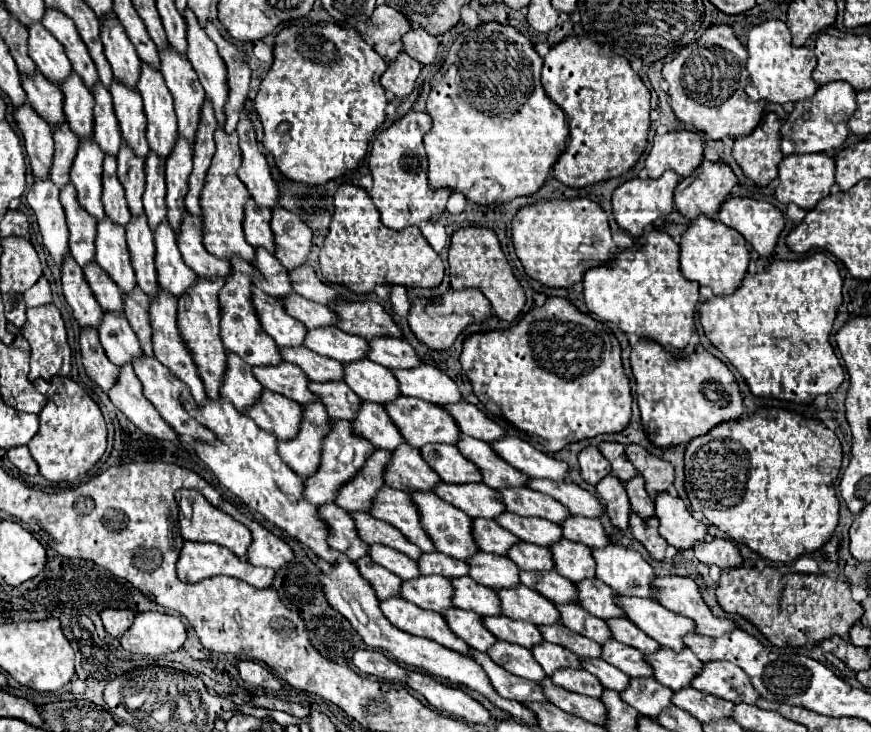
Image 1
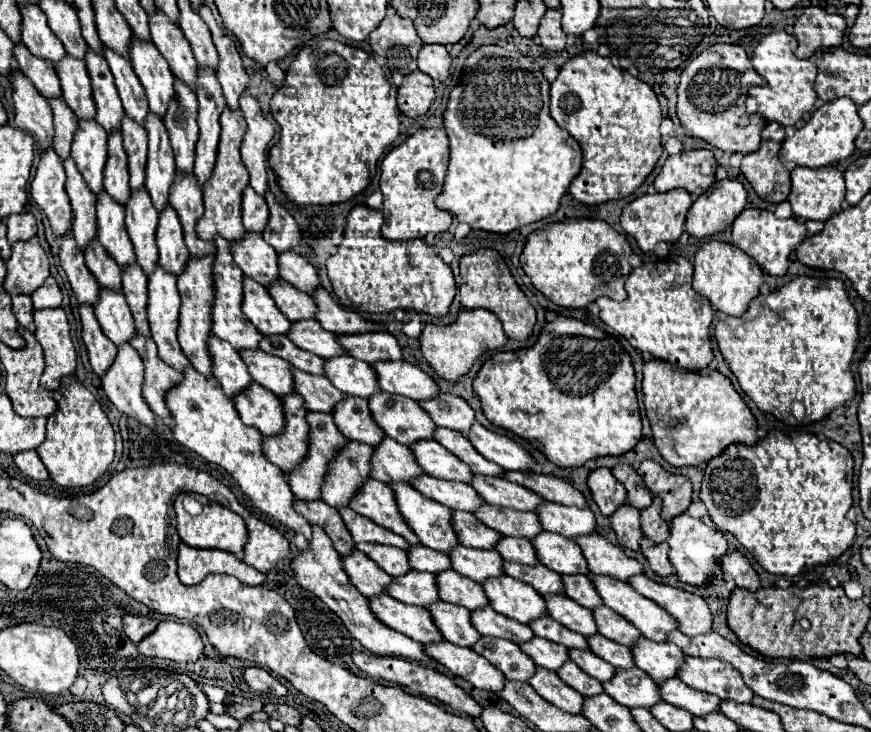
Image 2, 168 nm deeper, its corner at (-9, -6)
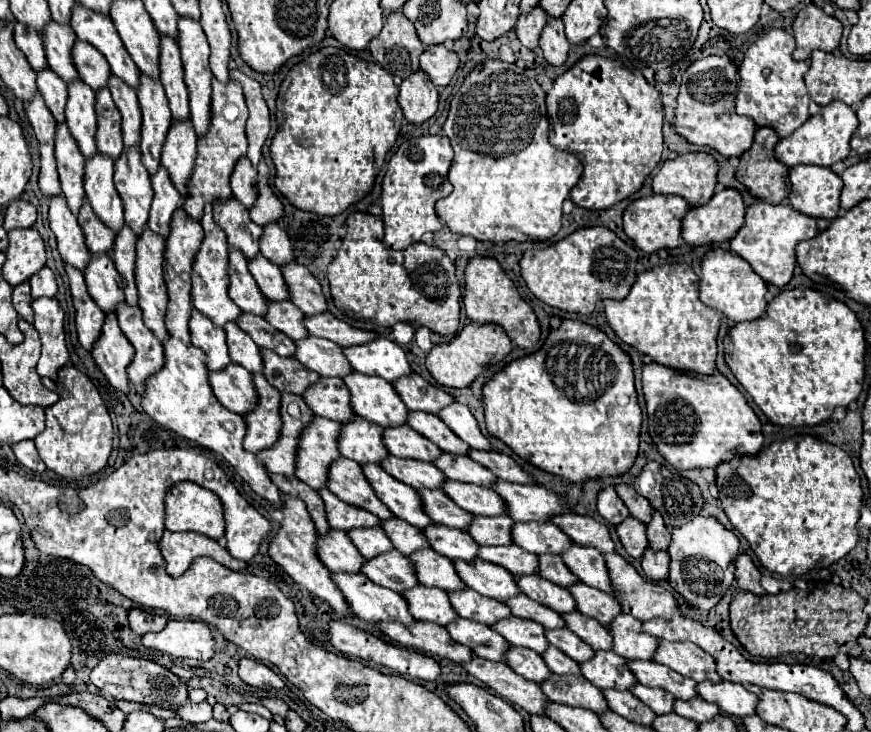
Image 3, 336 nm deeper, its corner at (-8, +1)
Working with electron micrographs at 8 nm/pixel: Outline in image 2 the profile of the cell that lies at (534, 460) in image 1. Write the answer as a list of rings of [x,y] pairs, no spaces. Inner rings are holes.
[[[479,422],[471,424],[471,430],[467,434],[467,440],[473,444],[473,448],[485,456],[487,460],[495,462],[503,470],[531,470],[535,466],[533,458],[511,438],[499,436],[493,430],[483,428]]]

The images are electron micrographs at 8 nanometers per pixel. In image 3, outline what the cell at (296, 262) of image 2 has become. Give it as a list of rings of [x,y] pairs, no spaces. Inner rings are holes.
[[[272,223],[264,227],[264,235],[260,239],[260,253],[280,267],[292,261],[292,245],[286,231],[280,225]]]

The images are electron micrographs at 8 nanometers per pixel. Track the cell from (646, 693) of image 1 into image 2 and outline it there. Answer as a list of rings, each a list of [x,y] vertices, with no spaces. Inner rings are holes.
[[[615,668],[611,680],[603,682],[603,692],[627,708],[651,708],[659,702],[657,684],[639,668]]]

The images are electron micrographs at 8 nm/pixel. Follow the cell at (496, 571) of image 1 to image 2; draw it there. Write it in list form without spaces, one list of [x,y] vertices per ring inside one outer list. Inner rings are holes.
[[[457,544],[447,552],[447,556],[451,560],[453,570],[457,570],[459,574],[475,582],[503,576],[503,570],[501,570],[503,560],[495,550],[479,550],[479,548],[467,548]]]

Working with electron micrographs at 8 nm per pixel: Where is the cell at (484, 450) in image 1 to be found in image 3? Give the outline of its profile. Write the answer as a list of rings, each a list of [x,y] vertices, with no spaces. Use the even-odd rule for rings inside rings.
[[[410,411],[408,425],[412,429],[416,429],[420,435],[428,437],[432,443],[436,443],[446,453],[464,455],[464,457],[470,453],[470,447],[464,441],[460,441],[460,437],[454,435],[452,429],[448,429],[446,423],[440,421],[438,415],[430,415],[430,413],[422,413],[422,411]]]

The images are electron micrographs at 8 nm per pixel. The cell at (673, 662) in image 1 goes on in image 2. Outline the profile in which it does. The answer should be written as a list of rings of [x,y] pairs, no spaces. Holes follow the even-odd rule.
[[[641,636],[631,646],[631,654],[635,666],[647,672],[655,682],[675,678],[675,672],[679,670],[679,664],[683,664],[685,658],[679,646],[671,642],[653,642],[645,636]]]

